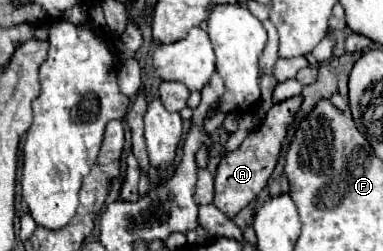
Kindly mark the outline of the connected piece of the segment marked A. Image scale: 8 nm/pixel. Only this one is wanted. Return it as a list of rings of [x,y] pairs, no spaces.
[[[291,97],[283,103],[277,103],[269,109],[267,117],[263,119],[263,123],[251,131],[245,141],[241,143],[241,147],[233,153],[227,153],[215,173],[215,207],[219,207],[229,219],[233,219],[243,207],[249,205],[249,201],[253,201],[259,191],[267,185],[267,179],[271,177],[275,165],[277,165],[277,157],[281,153],[281,145],[283,139],[287,135],[287,127],[295,115],[295,111],[301,105],[301,97]]]

